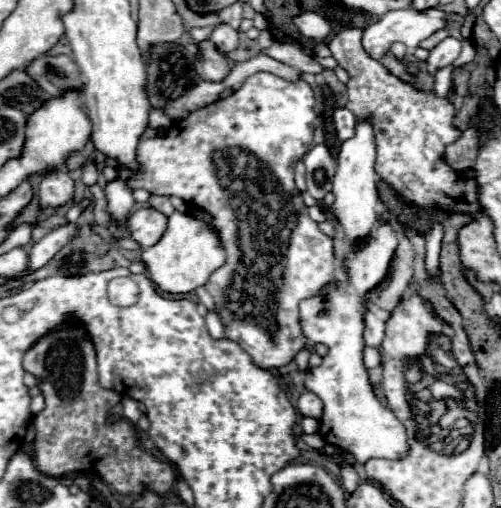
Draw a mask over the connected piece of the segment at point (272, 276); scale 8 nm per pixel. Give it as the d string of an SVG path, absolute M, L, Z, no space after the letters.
M257 72L253 76L249 76L243 86L233 92L231 96L223 98L223 100L217 100L209 106L203 106L195 112L191 112L187 118L175 122L169 132L165 136L155 136L155 138L149 138L149 140L141 140L137 144L137 170L129 170L127 166L119 164L115 158L105 158L103 166L111 166L119 172L121 180L131 188L131 190L137 190L137 188L143 188L151 194L159 194L159 196L177 196L197 208L201 208L203 212L207 212L211 216L211 220L207 222L207 226L219 234L219 240L223 244L223 250L227 254L227 260L225 264L215 270L205 288L207 292L213 296L215 300L215 312L221 316L221 322L225 326L225 338L227 340L233 340L237 342L251 358L253 358L253 364L263 368L263 370L269 370L269 368L281 368L285 364L289 364L297 352L307 344L303 332L301 332L301 326L299 326L299 302L303 298L311 298L315 296L323 286L327 286L331 280L337 278L337 260L335 260L335 254L333 254L333 240L329 236L325 236L319 228L317 228L317 222L313 222L309 216L307 216L307 206L303 204L303 198L301 198L301 192L295 188L295 182L293 182L293 168L295 168L295 162L299 162L305 152L309 150L311 146L311 140L313 140L313 122L317 118L315 110L315 96L313 96L313 90L307 82L303 80L295 80L295 82L289 82L289 80L283 80L275 74L269 74L269 72Z

